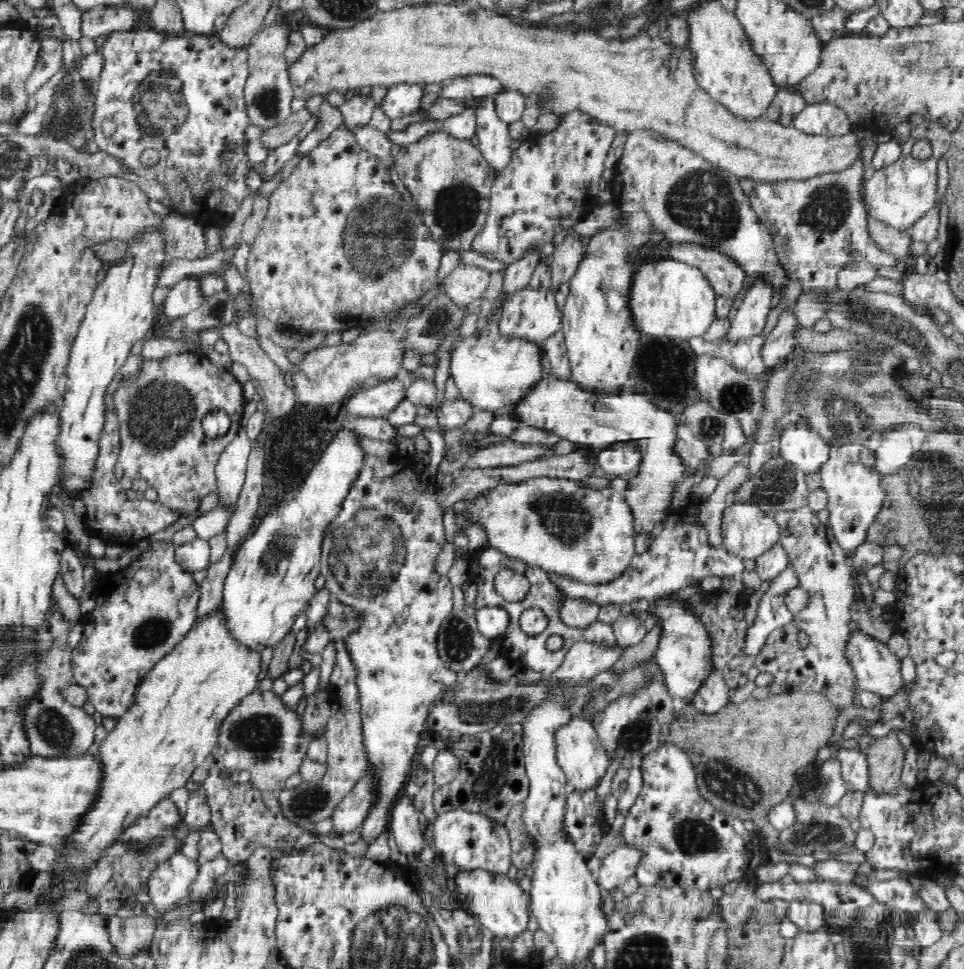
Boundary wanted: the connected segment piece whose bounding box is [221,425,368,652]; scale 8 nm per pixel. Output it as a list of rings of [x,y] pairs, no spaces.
[[[342,425],[335,430],[332,440],[328,442],[328,446],[320,456],[320,462],[316,462],[316,466],[308,472],[304,481],[287,492],[286,498],[283,498],[278,506],[261,520],[254,533],[240,544],[234,564],[224,582],[221,604],[224,605],[224,611],[228,615],[230,633],[244,645],[260,652],[268,646],[276,645],[290,632],[294,621],[305,611],[308,601],[317,591],[314,582],[321,574],[322,542],[326,530],[338,518],[338,512],[342,510],[342,504],[360,477],[366,462],[368,452],[364,452],[362,448],[362,438],[364,435],[354,427]]]

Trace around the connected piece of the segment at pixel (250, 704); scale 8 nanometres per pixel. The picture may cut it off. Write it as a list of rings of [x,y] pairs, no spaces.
[[[259,689],[252,692],[244,701],[224,718],[219,728],[219,738],[216,747],[209,757],[209,761],[221,769],[234,771],[248,770],[250,772],[250,783],[263,791],[278,793],[284,790],[285,782],[299,772],[299,766],[306,756],[307,748],[316,738],[324,736],[323,730],[318,730],[316,735],[306,737],[301,732],[301,717],[294,711],[288,711],[282,705],[282,698],[274,692],[262,692]]]

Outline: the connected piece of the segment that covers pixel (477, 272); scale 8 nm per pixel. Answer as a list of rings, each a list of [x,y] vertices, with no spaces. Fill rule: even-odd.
[[[460,263],[446,278],[444,290],[458,305],[468,306],[486,290],[491,272],[480,266]]]

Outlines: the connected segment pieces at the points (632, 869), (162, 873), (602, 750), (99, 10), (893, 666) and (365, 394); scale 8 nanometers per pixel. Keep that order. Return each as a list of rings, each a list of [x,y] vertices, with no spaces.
[[[620,844],[610,854],[601,857],[601,866],[597,877],[602,890],[612,892],[629,876],[636,875],[636,868],[644,858],[644,851],[634,845]]]
[[[180,851],[160,863],[148,878],[148,894],[155,910],[164,912],[180,900],[190,899],[192,884],[196,882],[200,865]]]
[[[574,717],[571,724],[558,730],[556,743],[558,764],[564,771],[569,790],[588,791],[596,789],[600,780],[606,776],[612,758],[591,722]]]
[[[100,6],[82,13],[81,31],[86,38],[100,43],[110,32],[130,31],[136,22],[143,20],[146,18],[139,18],[135,12],[128,9]]]
[[[854,627],[846,651],[848,651],[848,657],[850,657],[855,679],[862,691],[878,694],[878,696],[887,700],[902,692],[902,688],[906,684],[906,680],[902,678],[902,672],[900,672],[902,661],[890,651],[886,643],[874,640],[871,636]]]
[[[392,377],[385,382],[377,384],[366,384],[363,388],[360,386],[360,392],[350,396],[345,408],[346,412],[353,417],[374,417],[385,419],[406,396],[406,386],[400,378]]]

